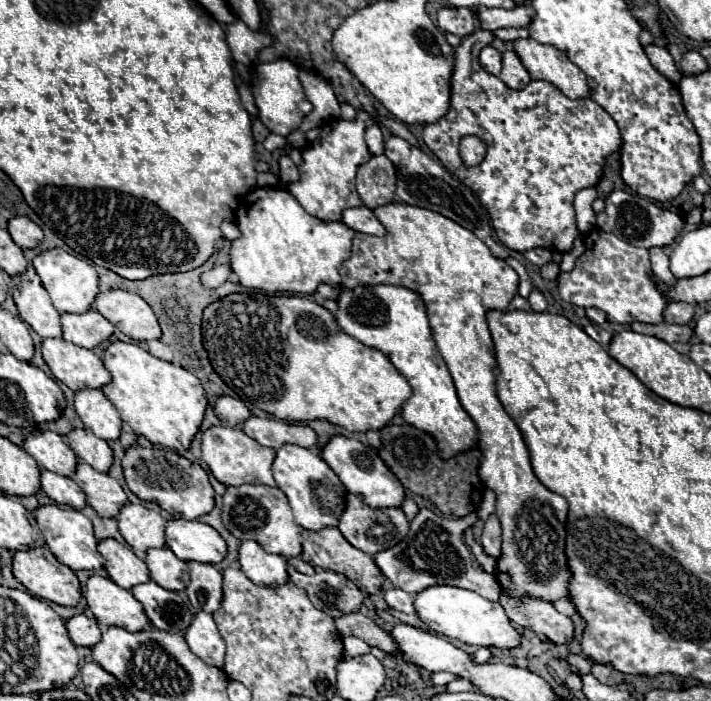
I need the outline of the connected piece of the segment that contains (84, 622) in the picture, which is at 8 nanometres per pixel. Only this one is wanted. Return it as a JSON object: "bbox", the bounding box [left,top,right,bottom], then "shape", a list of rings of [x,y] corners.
{"bbox":[66,613,100,647],"shape":[[[80,613],[80,615],[70,617],[66,621],[66,629],[68,629],[68,635],[74,641],[74,645],[92,647],[94,643],[100,641],[100,627],[92,615]]]}

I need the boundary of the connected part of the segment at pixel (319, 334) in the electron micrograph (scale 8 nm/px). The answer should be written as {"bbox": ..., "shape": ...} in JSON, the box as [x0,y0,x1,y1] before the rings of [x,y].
{"bbox":[202,291,412,433],"shape":[[[260,291],[226,295],[204,309],[202,337],[210,363],[222,381],[234,389],[242,401],[250,401],[284,421],[326,419],[348,431],[364,433],[386,427],[412,395],[406,377],[390,365],[384,353],[342,333],[334,315],[306,295],[268,295]]]}

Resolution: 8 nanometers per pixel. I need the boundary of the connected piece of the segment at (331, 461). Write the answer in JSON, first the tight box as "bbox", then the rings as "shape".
{"bbox":[320,435,404,507],"shape":[[[332,435],[328,439],[328,443],[320,449],[320,457],[330,465],[330,469],[338,475],[338,479],[342,481],[342,485],[362,497],[362,501],[370,507],[398,507],[404,501],[404,487],[402,483],[394,477],[394,473],[390,473],[390,469],[386,467],[386,463],[378,457],[376,449],[372,445],[364,445],[362,441],[354,439],[354,437],[344,437],[344,435]]]}

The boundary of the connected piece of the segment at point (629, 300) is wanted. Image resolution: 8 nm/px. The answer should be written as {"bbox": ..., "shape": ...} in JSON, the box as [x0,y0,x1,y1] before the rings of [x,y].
{"bbox":[560,229,668,323],"shape":[[[592,229],[590,233],[586,233],[584,245],[586,251],[578,257],[574,269],[560,275],[560,297],[566,303],[578,307],[596,307],[604,311],[610,323],[662,323],[662,311],[668,299],[652,279],[650,251],[644,247],[634,247],[602,229]]]}

